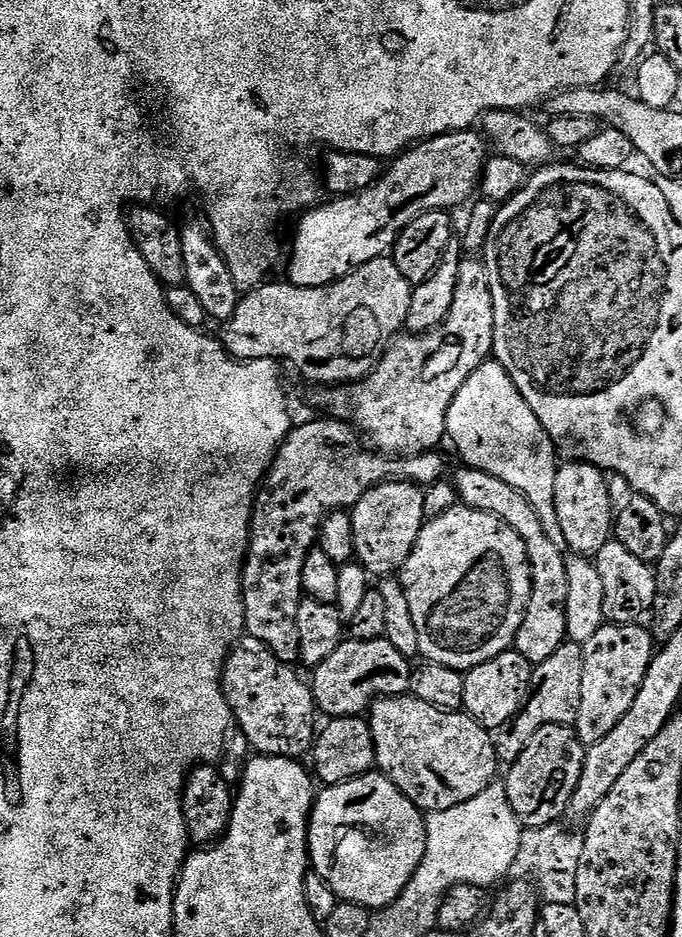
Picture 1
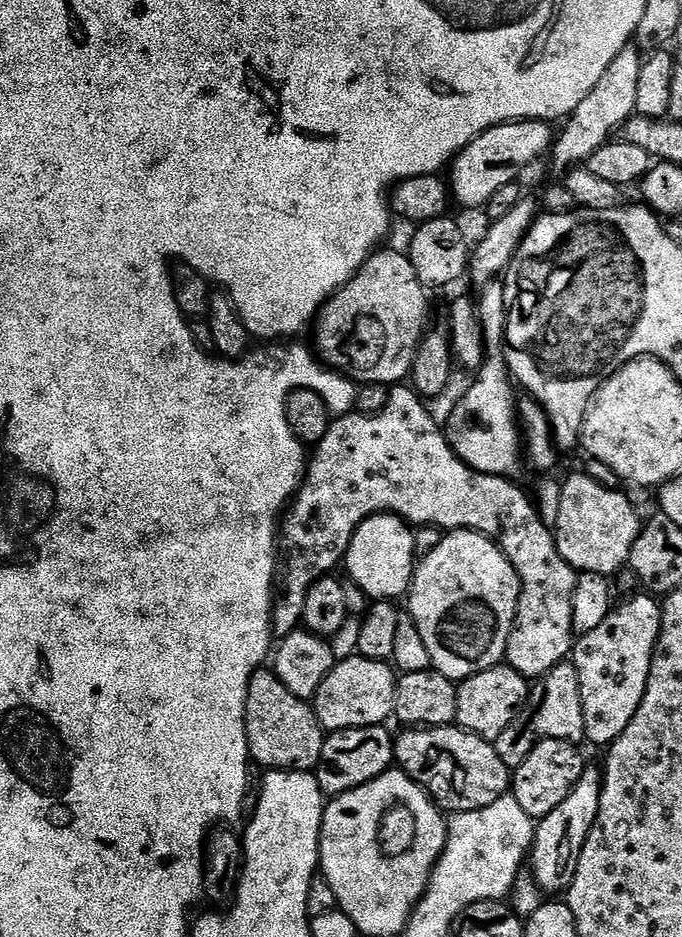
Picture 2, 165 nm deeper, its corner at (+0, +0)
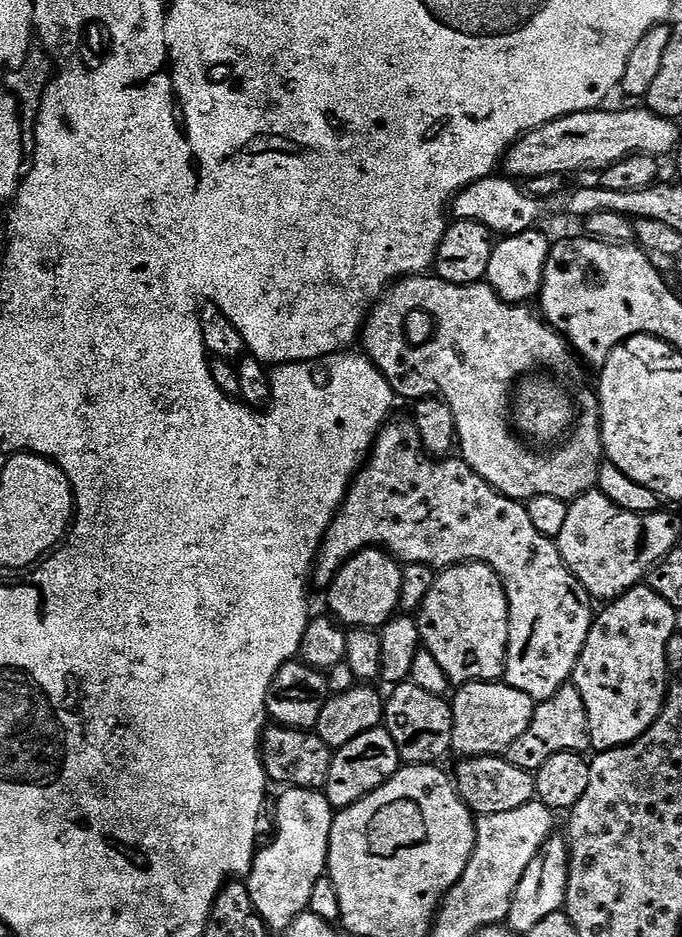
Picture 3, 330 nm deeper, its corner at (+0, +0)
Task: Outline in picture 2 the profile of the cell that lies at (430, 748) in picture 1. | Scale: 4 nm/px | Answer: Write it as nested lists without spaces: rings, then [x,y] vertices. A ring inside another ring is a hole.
[[[445,726],[443,728],[409,727],[401,736],[394,740],[396,746],[395,763],[411,778],[418,781],[425,792],[440,805],[445,813],[469,812],[470,810],[482,810],[492,803],[498,802],[498,798],[509,795],[510,770],[502,758],[498,758],[498,750],[491,740],[483,740],[481,736],[475,736],[459,726]]]

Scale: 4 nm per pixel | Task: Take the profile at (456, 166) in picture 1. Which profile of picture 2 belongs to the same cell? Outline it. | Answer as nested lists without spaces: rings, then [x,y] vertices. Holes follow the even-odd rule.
[[[511,120],[509,124],[499,124],[490,130],[486,130],[474,142],[470,142],[456,155],[456,159],[450,165],[450,196],[453,201],[465,204],[468,208],[483,209],[498,190],[507,184],[515,184],[521,178],[520,175],[539,158],[547,153],[554,143],[553,125],[543,120]]]

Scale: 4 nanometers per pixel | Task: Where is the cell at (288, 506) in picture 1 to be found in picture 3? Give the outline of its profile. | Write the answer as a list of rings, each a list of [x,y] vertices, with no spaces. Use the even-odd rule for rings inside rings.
[[[389,419],[384,427],[380,429],[380,433],[377,434],[376,440],[372,443],[370,455],[365,459],[360,471],[352,477],[348,486],[348,492],[345,493],[344,500],[340,503],[340,508],[337,509],[336,515],[332,517],[330,526],[324,535],[324,541],[320,543],[320,549],[316,552],[316,562],[312,566],[312,575],[310,577],[311,583],[313,585],[316,583],[320,590],[326,590],[331,586],[333,578],[340,573],[340,568],[343,564],[351,556],[355,556],[357,552],[363,550],[363,548],[382,548],[389,556],[396,557],[397,561],[404,564],[424,564],[427,568],[433,570],[453,568],[455,564],[465,562],[490,566],[492,572],[498,574],[508,599],[508,656],[504,659],[503,683],[514,686],[514,690],[522,690],[522,694],[530,694],[530,698],[537,702],[546,698],[554,698],[554,694],[558,694],[558,690],[564,684],[571,681],[572,671],[582,654],[582,646],[586,642],[586,634],[590,634],[590,626],[594,619],[594,607],[592,608],[592,604],[594,605],[593,597],[588,595],[588,592],[582,586],[582,582],[578,582],[578,578],[574,578],[574,574],[566,566],[560,549],[556,546],[555,539],[551,535],[548,537],[532,521],[531,514],[524,509],[527,507],[521,501],[511,500],[509,496],[502,495],[494,486],[487,484],[463,458],[452,459],[437,459],[437,457],[429,456],[422,446],[418,430],[411,419]]]

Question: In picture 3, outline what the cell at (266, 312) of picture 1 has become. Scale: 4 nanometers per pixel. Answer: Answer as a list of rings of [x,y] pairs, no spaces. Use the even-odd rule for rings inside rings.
[[[417,274],[405,276],[393,283],[384,295],[372,305],[364,318],[362,329],[363,355],[371,360],[390,382],[393,393],[397,397],[405,396],[409,402],[423,400],[426,396],[439,396],[452,408],[456,423],[456,439],[459,455],[472,467],[490,486],[498,489],[502,495],[511,500],[529,502],[535,496],[549,496],[552,500],[571,502],[583,492],[593,491],[597,487],[596,479],[600,476],[600,460],[605,459],[600,433],[600,398],[596,389],[584,377],[581,361],[572,351],[567,340],[544,319],[543,315],[534,313],[524,304],[508,304],[486,282],[478,284],[451,284],[441,280],[435,274]]]

